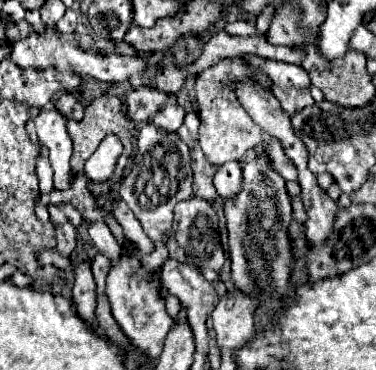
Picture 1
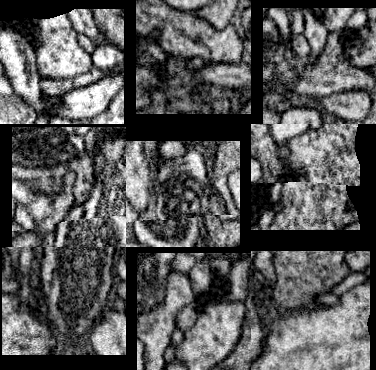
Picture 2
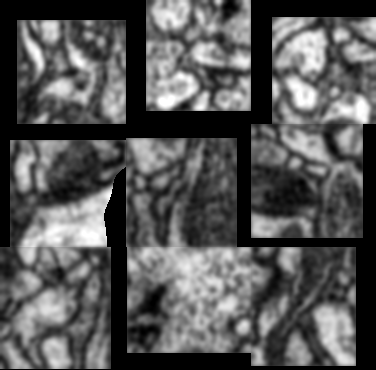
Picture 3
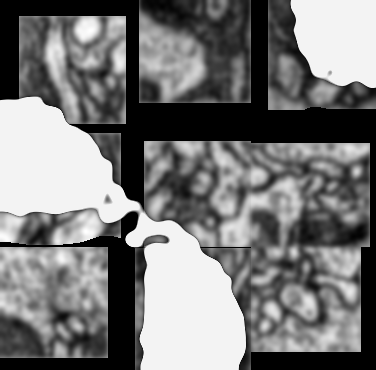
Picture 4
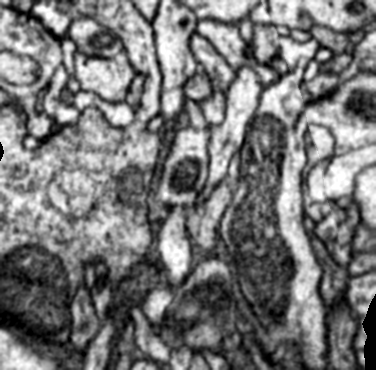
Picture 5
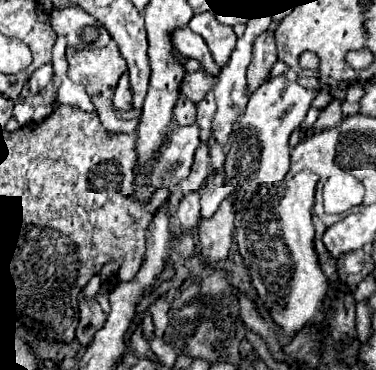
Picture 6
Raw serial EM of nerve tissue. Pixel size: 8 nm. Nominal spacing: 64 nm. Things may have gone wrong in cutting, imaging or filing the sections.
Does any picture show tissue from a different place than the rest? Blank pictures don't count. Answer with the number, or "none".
none

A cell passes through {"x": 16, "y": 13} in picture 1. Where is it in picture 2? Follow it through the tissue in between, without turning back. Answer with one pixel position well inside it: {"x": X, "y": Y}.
{"x": 357, "y": 21}

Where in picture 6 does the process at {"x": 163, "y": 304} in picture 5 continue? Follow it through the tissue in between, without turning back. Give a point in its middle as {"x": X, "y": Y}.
{"x": 160, "y": 309}

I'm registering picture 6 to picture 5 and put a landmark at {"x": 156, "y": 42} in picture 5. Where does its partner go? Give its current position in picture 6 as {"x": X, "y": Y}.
{"x": 148, "y": 38}

